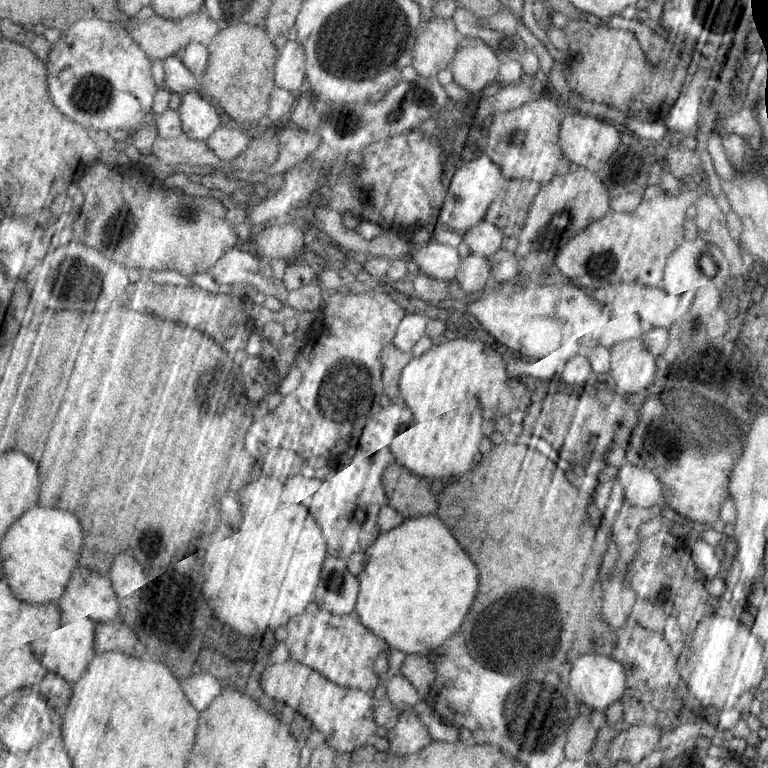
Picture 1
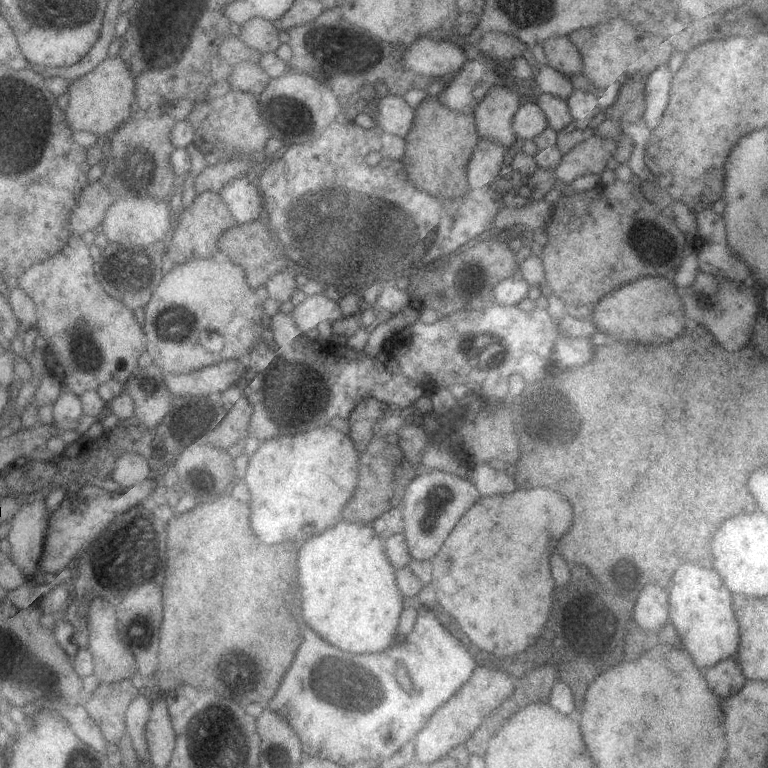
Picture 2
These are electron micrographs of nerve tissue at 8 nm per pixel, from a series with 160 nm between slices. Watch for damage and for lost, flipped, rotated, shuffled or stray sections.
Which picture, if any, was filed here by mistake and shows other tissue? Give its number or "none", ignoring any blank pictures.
none

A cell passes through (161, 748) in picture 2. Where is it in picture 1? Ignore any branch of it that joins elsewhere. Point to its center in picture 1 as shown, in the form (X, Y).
(597, 681)

